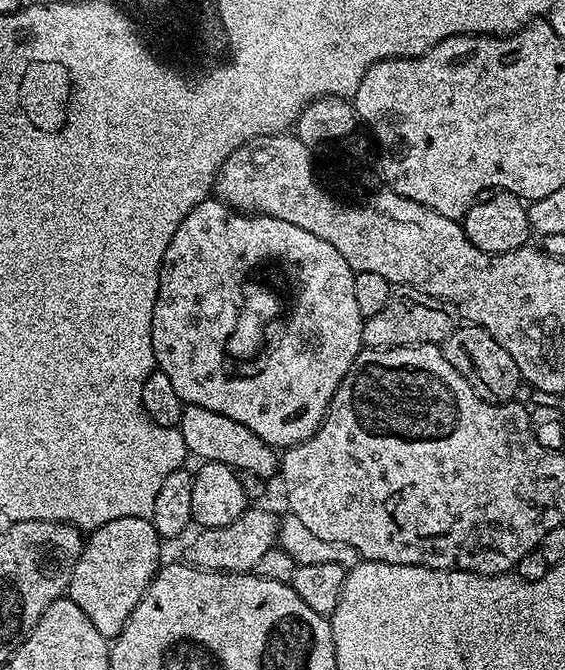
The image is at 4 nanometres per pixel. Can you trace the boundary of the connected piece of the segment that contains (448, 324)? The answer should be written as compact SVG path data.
M408 284L395 285L390 294L390 302L378 310L378 314L367 317L362 326L363 347L370 348L409 348L415 344L443 344L458 327L457 305L446 302L437 296L426 294L420 288Z

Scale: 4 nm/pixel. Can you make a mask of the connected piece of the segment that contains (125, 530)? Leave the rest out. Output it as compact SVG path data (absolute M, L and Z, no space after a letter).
M114 518L114 522L91 529L74 566L74 574L70 574L66 596L86 614L86 618L90 618L98 634L114 638L122 626L126 626L130 614L134 614L134 606L138 606L162 567L160 544L162 537L157 534L151 519Z

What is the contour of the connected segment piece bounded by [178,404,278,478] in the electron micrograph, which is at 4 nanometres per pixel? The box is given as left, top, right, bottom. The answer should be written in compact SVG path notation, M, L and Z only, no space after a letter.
M185 404L178 427L189 453L193 457L197 456L197 461L225 464L236 469L240 474L258 475L265 478L277 475L277 449L267 444L262 438L258 438L254 430L242 426L242 422L234 422L234 418L226 418L226 414L214 414L214 410L206 410L206 406Z

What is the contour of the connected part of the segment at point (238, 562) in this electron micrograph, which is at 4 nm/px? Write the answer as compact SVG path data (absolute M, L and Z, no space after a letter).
M262 506L245 507L234 522L217 528L200 528L188 548L187 559L205 572L251 573L262 562L262 554L274 547L278 540L278 516Z

